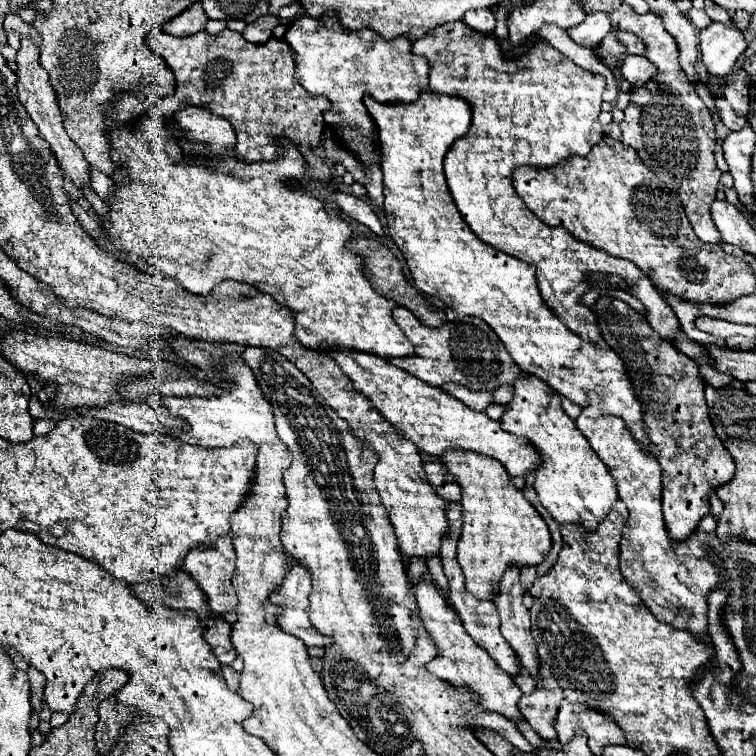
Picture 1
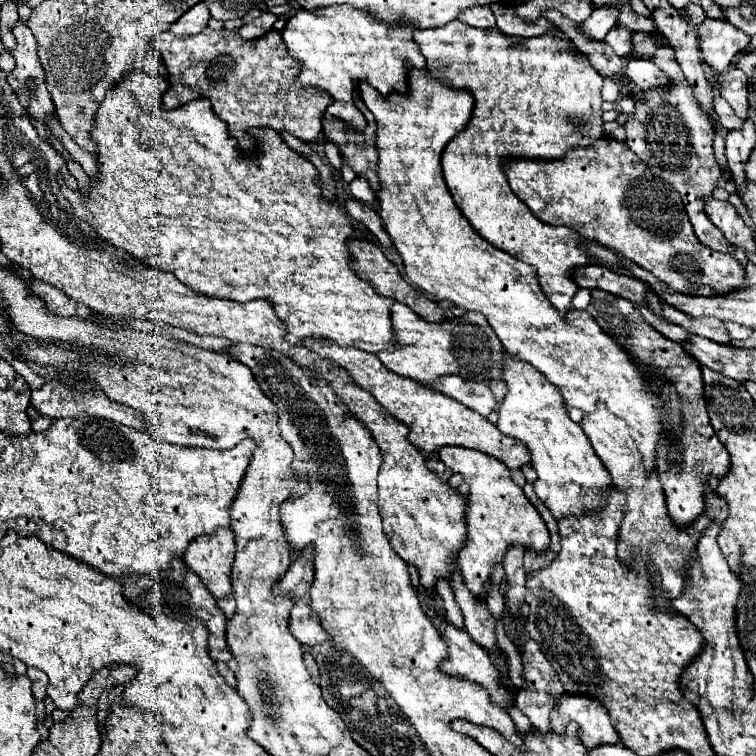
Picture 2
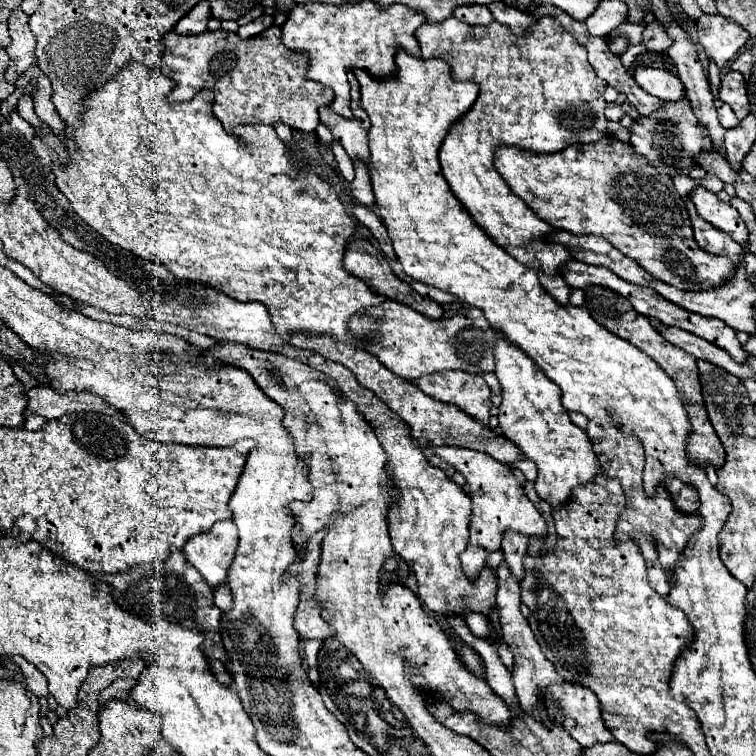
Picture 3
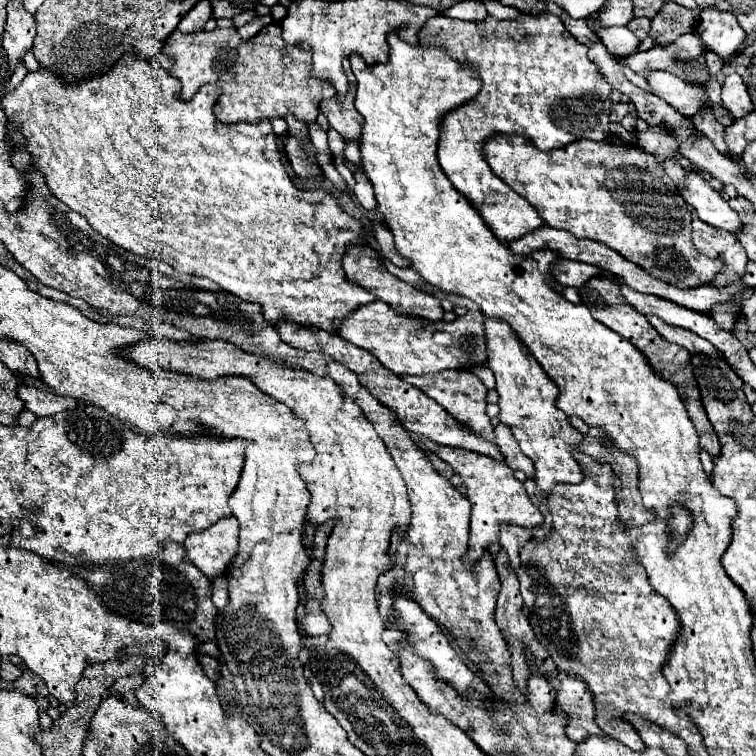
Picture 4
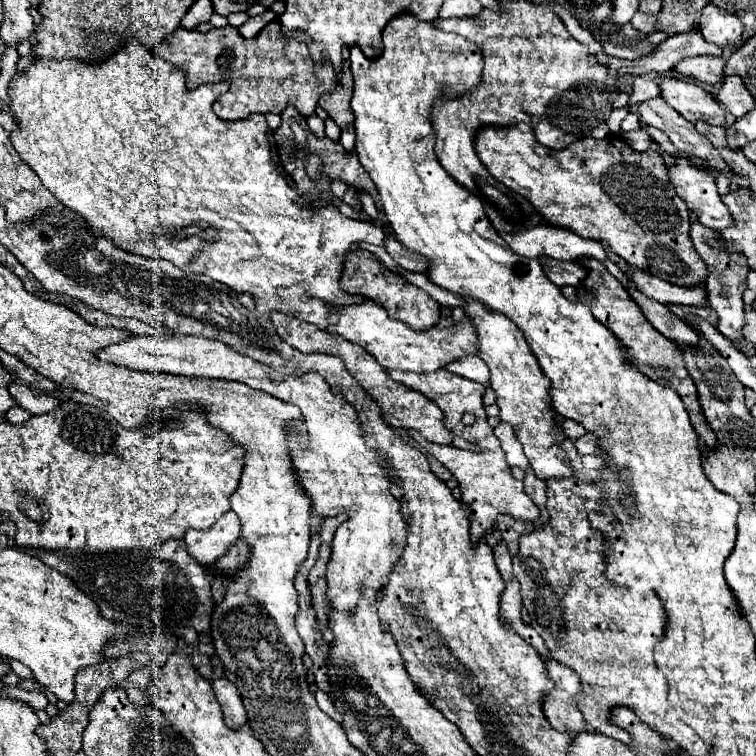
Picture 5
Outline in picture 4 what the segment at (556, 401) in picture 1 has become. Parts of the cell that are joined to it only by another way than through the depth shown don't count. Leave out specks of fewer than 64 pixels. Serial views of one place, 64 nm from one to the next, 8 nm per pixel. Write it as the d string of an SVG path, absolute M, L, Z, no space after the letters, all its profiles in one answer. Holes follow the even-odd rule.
M484 316L484 334L488 366L494 372L496 392L500 396L498 418L502 424L512 426L512 434L518 440L522 452L534 462L538 488L550 494L556 484L582 482L584 472L574 460L574 452L578 452L580 440L584 436L568 424L566 414L556 410L556 384L544 374L544 370L540 370L540 364L536 358L532 358L530 350L520 342L508 322Z

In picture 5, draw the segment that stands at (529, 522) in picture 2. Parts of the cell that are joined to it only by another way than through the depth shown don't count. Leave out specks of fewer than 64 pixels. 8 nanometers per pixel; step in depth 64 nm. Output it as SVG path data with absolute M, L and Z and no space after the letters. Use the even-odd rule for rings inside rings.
M410 430L406 434L414 442L418 442L426 452L430 452L442 466L446 466L454 474L454 478L458 480L458 486L460 486L460 492L462 492L460 502L470 512L474 512L472 514L472 540L474 542L478 542L482 536L486 536L494 528L496 516L500 512L510 514L510 516L520 518L520 520L530 520L530 522L534 522L540 516L536 504L524 492L524 484L520 480L512 478L510 466L508 466L508 462L504 458L504 452L502 452L500 442L498 442L496 436L490 438L486 446L480 444L480 452L470 452L470 450L432 444L432 442L424 440L420 434L412 434Z

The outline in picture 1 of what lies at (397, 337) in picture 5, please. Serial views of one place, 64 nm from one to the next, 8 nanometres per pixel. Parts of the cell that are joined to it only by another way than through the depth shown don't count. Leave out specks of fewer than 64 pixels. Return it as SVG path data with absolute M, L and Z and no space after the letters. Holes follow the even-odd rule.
M396 306L394 322L412 342L414 354L406 358L392 358L388 362L400 366L404 372L420 378L430 386L440 388L446 382L460 382L472 390L492 392L496 386L512 384L516 376L522 376L522 370L516 366L516 362L512 362L500 338L496 338L494 330L482 318L464 316L456 322L446 322L438 328L430 328L424 326L408 308Z

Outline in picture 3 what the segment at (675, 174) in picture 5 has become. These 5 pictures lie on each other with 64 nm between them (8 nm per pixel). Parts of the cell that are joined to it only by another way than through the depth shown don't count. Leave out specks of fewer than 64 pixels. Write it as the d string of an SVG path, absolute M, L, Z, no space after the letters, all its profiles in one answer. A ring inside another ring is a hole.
M696 186L690 192L690 200L694 202L698 214L706 222L710 222L718 230L730 234L732 238L736 238L736 242L742 242L742 246L744 246L748 230L746 230L746 224L742 222L742 218L738 216L738 212L730 204L722 202L714 192L710 192L702 186Z

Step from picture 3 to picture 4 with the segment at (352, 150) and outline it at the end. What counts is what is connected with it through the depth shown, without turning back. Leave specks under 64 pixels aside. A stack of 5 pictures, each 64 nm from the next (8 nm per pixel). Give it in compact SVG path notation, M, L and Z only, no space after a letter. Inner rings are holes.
M348 78L348 92L342 100L336 96L330 100L320 102L320 110L326 114L328 124L338 130L344 138L354 138L360 142L360 114L356 114L354 108L354 96L356 96L356 80Z

